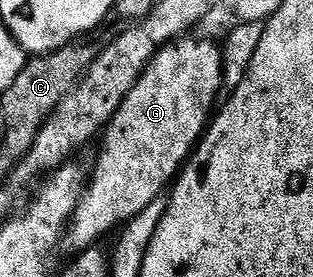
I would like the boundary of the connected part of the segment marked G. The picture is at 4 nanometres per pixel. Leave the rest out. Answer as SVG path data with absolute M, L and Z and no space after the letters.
M179 38L169 43L150 59L150 65L101 133L102 149L98 152L98 161L94 164L94 172L92 168L89 173L86 191L78 199L74 217L70 219L70 227L64 237L64 248L70 254L95 247L105 232L112 231L114 227L117 229L133 216L140 215L157 196L163 195L162 187L166 183L169 185L181 173L190 153L197 148L219 103L218 95L224 92L222 48L214 45L217 43L210 38L190 39Z

